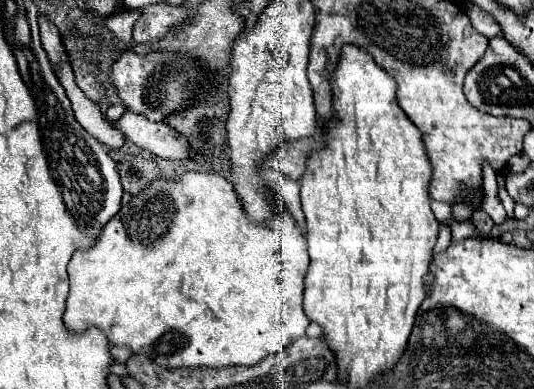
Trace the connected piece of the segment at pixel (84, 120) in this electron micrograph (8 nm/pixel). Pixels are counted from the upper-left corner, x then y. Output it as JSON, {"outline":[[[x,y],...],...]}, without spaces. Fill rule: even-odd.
{"outline":[[[63,64],[63,66],[55,66],[55,74],[61,82],[61,86],[65,88],[67,92],[67,98],[71,100],[73,104],[73,112],[75,112],[75,118],[77,122],[93,136],[97,138],[101,144],[109,146],[111,150],[117,150],[125,144],[125,134],[121,130],[117,130],[111,122],[105,120],[101,108],[89,100],[81,88],[75,84],[75,78],[73,78],[73,70],[69,64]]]}

